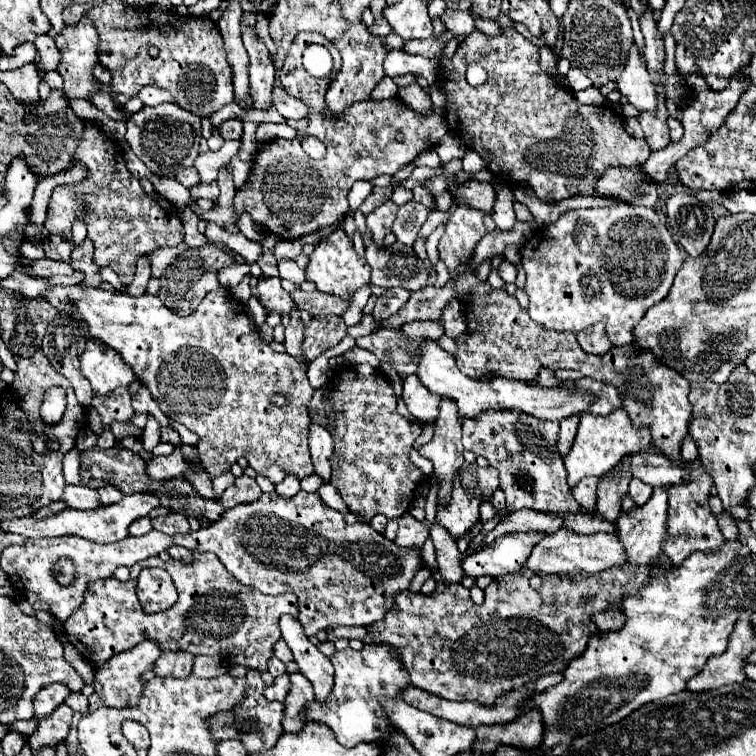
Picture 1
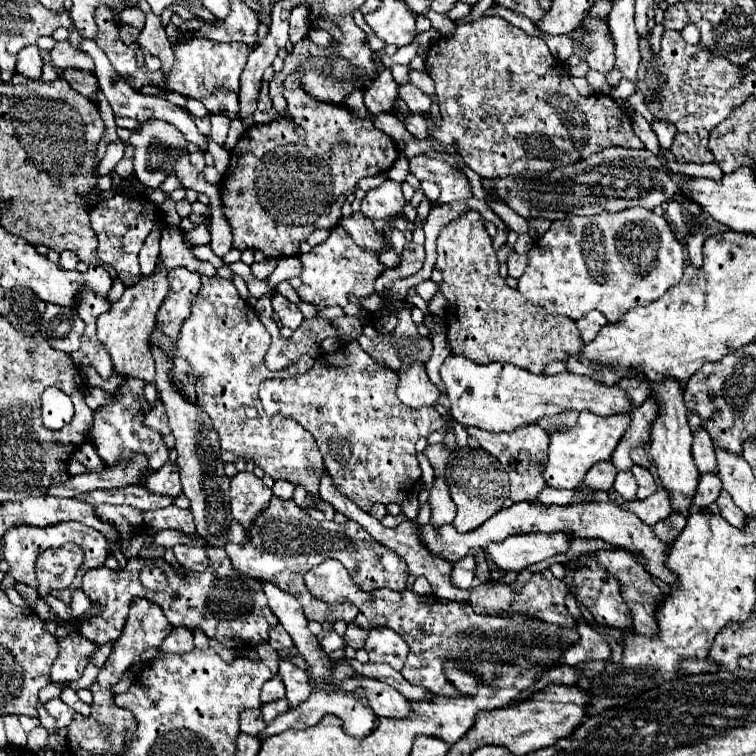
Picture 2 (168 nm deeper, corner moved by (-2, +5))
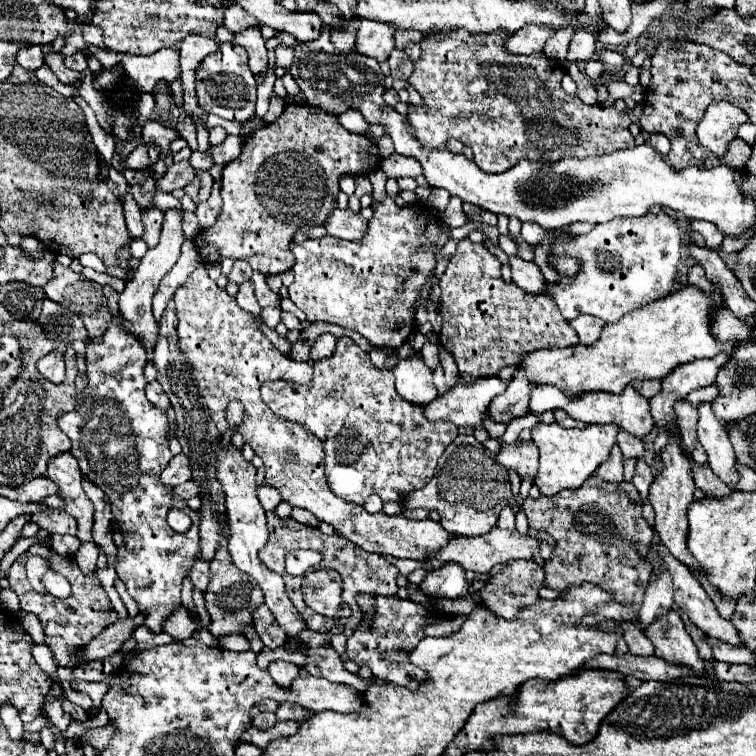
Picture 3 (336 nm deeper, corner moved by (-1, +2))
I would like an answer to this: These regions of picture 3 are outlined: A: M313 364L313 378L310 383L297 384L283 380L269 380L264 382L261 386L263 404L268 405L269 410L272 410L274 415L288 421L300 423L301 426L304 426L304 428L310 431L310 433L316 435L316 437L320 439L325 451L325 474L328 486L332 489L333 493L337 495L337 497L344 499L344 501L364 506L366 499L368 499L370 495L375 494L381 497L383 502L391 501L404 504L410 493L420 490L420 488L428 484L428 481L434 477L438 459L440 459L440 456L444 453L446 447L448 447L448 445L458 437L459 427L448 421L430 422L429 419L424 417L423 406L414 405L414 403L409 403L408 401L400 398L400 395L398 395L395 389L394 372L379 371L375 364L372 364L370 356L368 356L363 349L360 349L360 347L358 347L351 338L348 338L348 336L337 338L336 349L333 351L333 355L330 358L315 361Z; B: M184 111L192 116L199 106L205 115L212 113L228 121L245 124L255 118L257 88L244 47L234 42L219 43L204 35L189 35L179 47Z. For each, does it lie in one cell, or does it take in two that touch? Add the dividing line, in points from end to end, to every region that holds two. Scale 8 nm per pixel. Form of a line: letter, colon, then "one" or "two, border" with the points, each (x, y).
A: one
B: two, border (219, 43), (215, 51), (209, 53), (199, 63), (195, 71), (194, 89), (199, 105)

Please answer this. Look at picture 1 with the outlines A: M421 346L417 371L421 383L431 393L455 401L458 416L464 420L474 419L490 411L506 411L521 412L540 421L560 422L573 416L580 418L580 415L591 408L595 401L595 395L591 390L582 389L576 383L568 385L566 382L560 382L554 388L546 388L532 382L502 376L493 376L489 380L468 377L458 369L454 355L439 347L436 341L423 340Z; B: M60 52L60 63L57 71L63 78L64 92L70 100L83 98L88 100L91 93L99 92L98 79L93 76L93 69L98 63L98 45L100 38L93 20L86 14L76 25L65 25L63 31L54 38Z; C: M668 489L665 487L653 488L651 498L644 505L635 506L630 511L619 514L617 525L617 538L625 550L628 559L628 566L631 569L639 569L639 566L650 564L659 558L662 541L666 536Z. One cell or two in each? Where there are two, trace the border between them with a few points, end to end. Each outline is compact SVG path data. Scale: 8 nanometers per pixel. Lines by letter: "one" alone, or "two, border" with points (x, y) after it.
A: one
B: one
C: one

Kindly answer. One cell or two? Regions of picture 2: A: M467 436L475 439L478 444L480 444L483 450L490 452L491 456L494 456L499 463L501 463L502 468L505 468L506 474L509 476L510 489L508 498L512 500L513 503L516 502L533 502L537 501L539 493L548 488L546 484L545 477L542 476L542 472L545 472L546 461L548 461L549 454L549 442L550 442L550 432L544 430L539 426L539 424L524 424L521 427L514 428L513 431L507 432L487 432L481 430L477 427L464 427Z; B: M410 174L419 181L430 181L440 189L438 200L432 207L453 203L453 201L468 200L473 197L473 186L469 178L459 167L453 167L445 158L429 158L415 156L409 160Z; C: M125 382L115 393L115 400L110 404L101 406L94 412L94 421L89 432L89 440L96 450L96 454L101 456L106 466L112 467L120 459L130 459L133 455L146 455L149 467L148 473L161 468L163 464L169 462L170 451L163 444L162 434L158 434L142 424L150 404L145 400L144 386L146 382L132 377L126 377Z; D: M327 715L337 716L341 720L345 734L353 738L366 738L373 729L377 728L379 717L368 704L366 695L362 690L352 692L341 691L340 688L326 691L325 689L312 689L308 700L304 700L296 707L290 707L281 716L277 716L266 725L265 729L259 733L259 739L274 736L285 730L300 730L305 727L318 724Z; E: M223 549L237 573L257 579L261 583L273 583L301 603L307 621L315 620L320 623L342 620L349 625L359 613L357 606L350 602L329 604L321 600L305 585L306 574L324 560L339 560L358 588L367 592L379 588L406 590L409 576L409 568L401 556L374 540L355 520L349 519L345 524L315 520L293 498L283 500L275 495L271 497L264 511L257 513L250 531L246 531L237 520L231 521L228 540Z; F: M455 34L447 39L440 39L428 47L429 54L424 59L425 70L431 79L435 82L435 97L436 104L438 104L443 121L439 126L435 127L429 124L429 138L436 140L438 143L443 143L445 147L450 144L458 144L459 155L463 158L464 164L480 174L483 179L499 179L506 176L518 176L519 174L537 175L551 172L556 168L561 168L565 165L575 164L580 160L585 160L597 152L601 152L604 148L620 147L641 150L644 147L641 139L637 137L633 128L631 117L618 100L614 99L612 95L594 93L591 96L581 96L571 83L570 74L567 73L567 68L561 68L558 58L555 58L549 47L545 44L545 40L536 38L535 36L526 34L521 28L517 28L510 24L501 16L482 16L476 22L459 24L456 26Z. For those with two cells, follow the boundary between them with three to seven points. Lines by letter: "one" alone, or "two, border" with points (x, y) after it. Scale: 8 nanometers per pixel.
A: one
B: one
C: one
D: one
E: one
F: one

